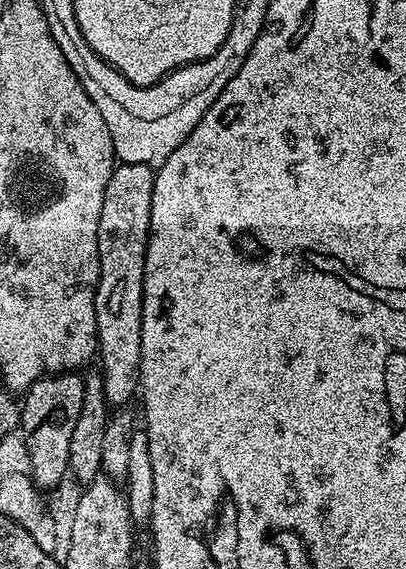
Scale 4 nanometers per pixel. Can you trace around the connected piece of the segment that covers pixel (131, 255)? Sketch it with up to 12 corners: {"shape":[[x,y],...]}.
{"shape":[[114,165],[99,212],[108,405],[141,385],[154,167]]}

